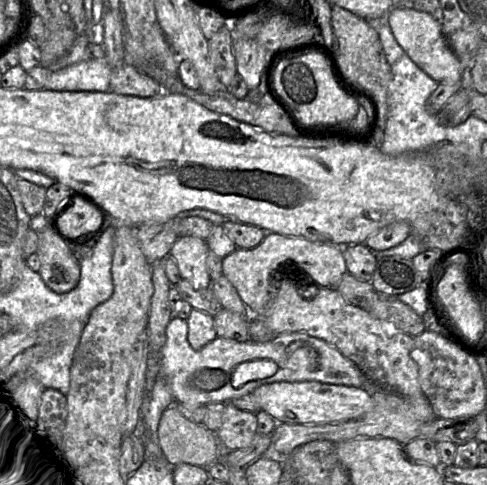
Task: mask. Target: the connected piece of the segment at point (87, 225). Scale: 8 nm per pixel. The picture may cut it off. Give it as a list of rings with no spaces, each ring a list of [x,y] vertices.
[[[78,194],[57,221],[58,233],[67,241],[77,240],[87,243],[92,236],[87,236],[104,225],[105,214],[85,194]]]

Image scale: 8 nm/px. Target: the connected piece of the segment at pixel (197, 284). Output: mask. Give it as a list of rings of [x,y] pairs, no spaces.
[[[183,236],[174,242],[168,256],[177,264],[182,278],[193,288],[202,290],[211,287],[206,266],[208,252],[206,240],[195,236]]]

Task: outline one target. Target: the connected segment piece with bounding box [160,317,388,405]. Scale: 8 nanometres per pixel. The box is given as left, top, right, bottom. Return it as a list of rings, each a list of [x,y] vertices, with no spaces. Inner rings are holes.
[[[173,317],[166,329],[166,343],[161,350],[160,378],[169,386],[175,402],[203,405],[227,403],[274,382],[319,381],[369,391],[388,391],[370,383],[357,365],[338,349],[306,333],[279,334],[264,343],[216,337],[195,350],[188,341],[186,320],[178,317]]]

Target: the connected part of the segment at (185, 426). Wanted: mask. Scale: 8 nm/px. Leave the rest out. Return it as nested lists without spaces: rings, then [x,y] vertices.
[[[175,406],[163,412],[158,424],[157,438],[163,456],[172,466],[189,464],[208,468],[215,461],[220,460],[224,451],[227,451],[216,433],[208,430],[204,425],[187,420]]]

